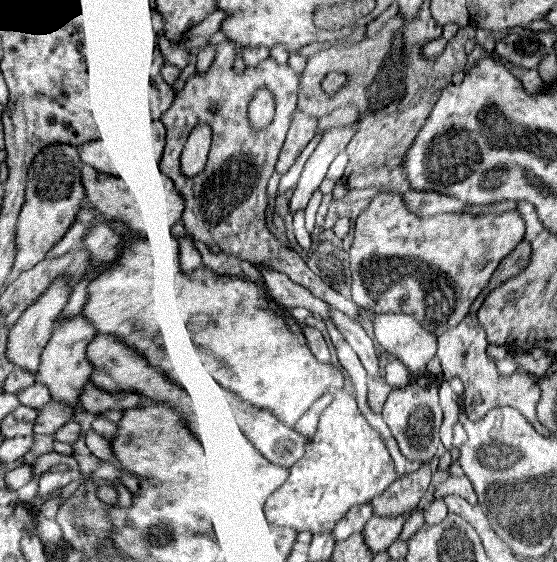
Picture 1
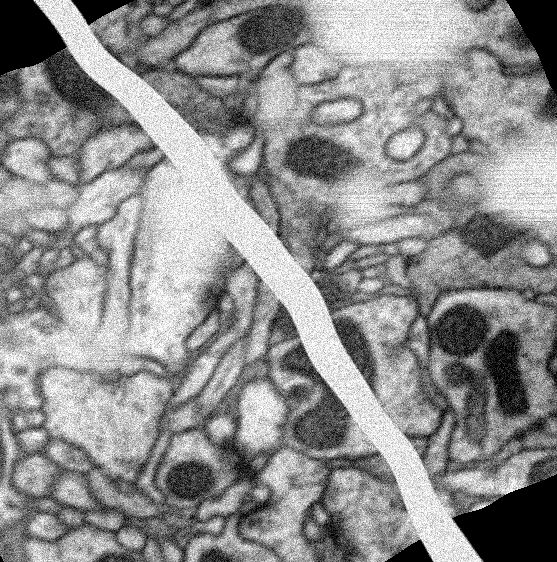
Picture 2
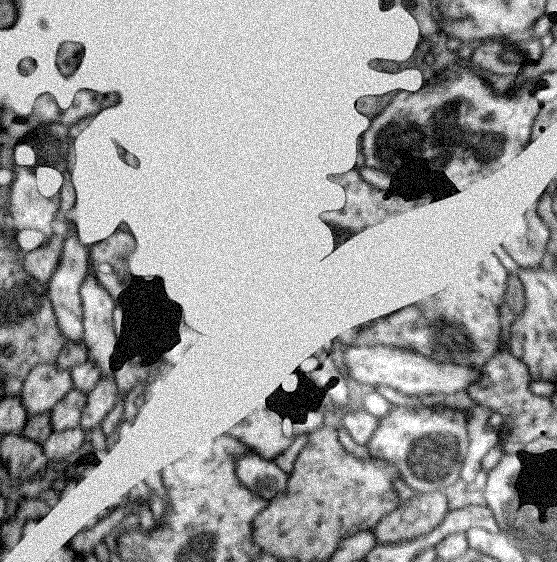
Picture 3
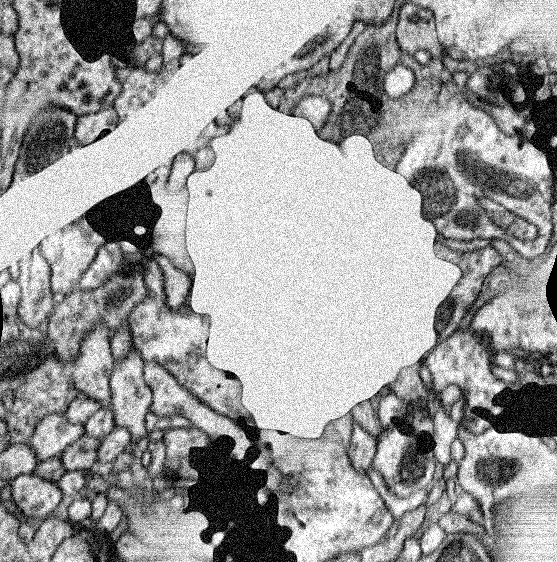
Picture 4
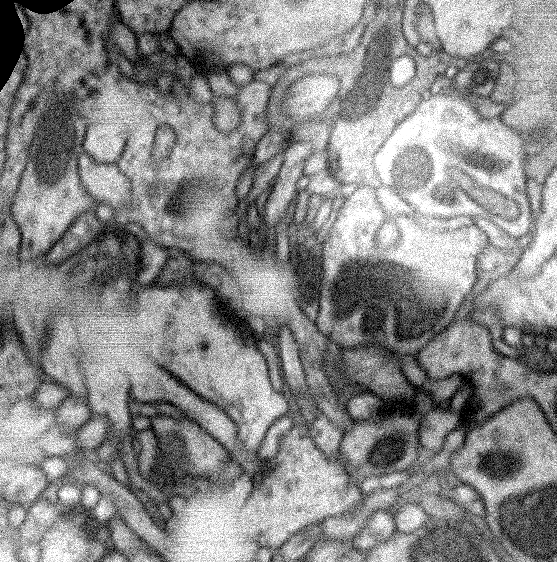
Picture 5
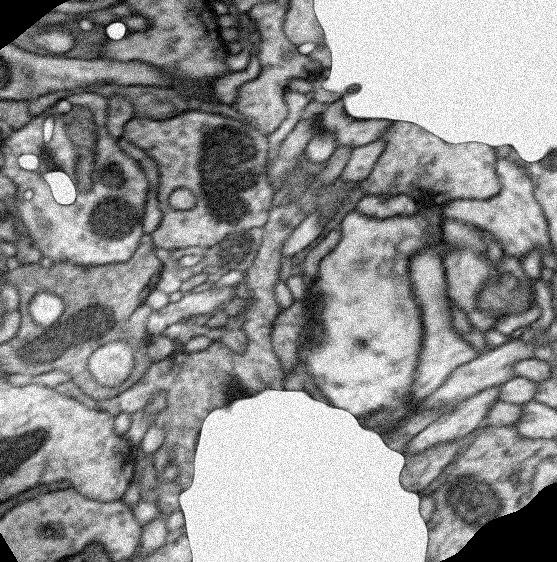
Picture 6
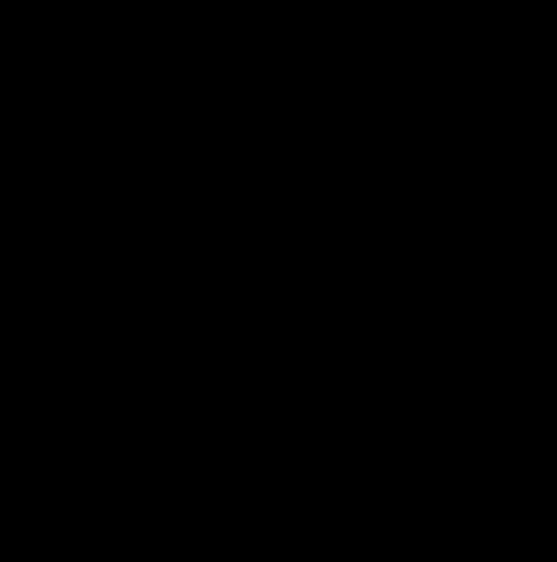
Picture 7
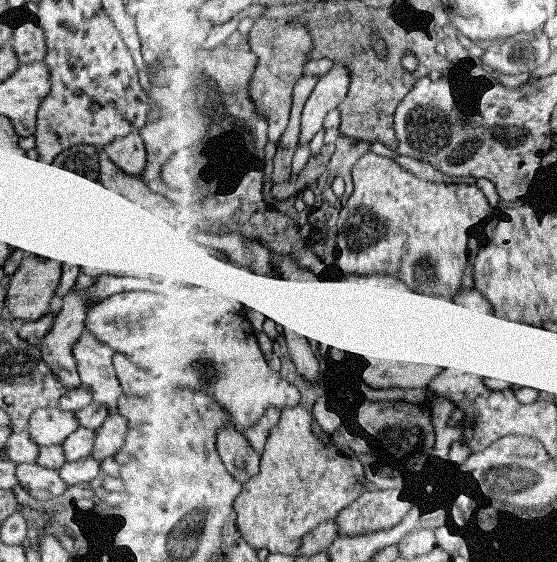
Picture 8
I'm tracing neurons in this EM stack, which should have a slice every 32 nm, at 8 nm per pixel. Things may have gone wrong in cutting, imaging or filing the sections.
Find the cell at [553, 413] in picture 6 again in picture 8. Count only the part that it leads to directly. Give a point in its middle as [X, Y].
[50, 426]

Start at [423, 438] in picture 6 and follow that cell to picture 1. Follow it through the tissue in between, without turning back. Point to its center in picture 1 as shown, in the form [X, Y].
[29, 333]

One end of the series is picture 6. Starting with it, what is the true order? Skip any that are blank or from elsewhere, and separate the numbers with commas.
6, 5, 4, 2, 1, 3, 8

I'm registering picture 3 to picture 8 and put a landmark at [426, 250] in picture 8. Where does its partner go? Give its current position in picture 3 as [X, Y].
[449, 322]

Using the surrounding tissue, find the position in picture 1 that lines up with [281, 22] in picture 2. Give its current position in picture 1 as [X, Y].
[48, 159]

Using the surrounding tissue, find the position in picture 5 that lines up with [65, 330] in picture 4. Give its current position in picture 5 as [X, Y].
[29, 306]

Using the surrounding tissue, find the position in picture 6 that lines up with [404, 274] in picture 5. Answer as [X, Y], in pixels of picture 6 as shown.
[207, 172]

